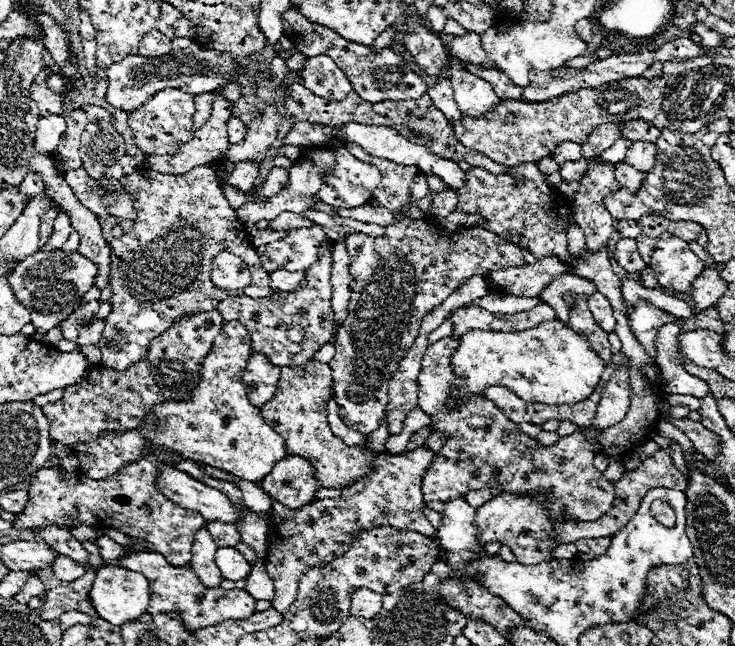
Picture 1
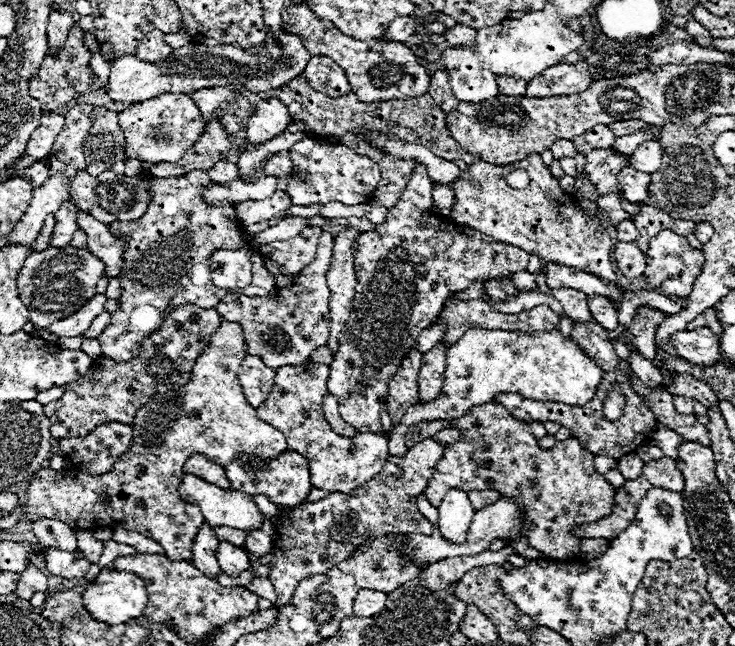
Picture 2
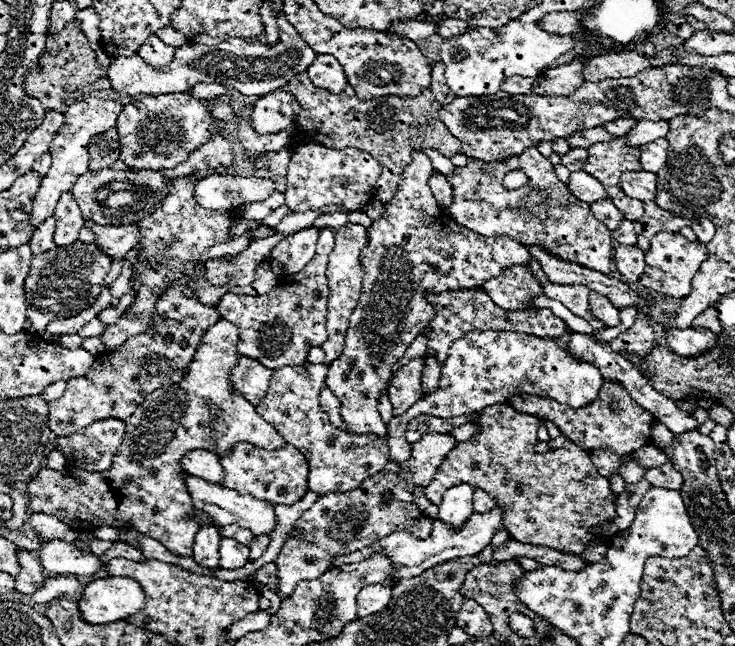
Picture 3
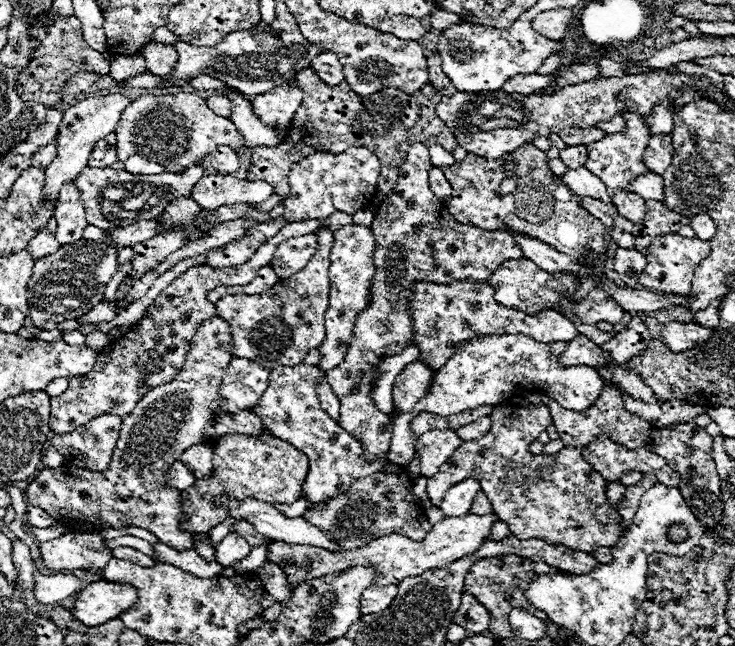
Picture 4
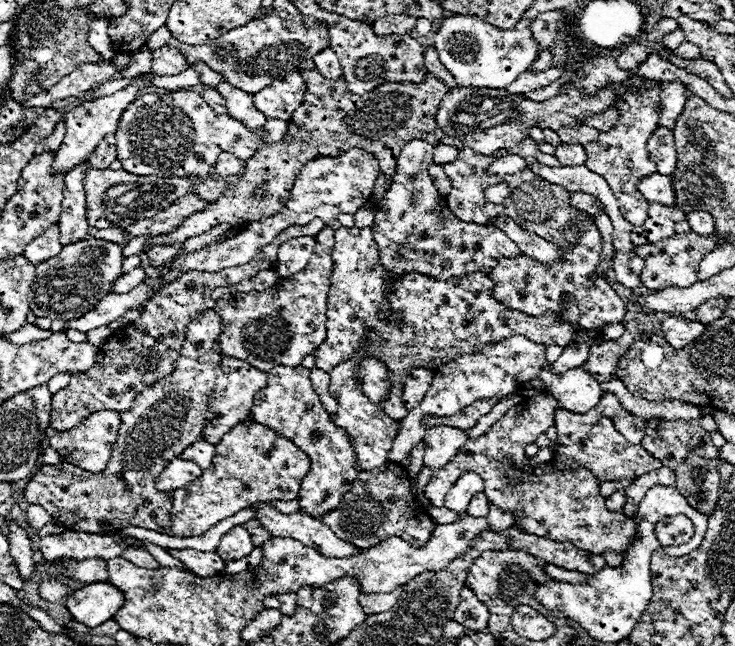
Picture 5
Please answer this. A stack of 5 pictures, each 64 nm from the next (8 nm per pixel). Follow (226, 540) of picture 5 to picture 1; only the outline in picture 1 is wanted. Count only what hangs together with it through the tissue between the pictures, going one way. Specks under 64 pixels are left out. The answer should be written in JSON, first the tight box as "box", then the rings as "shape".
{"box":[216,546,250,580],"shape":[[[230,546],[216,550],[216,564],[218,564],[222,576],[228,580],[240,580],[240,578],[248,576],[248,572],[250,572],[248,560],[236,548],[230,548]]]}

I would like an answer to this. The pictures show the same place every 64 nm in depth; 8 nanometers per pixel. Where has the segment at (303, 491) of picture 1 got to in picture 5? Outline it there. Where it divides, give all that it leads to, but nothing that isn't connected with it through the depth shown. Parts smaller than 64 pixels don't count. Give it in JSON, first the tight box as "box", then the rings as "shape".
{"box":[166,418,310,538],"shape":[[[254,418],[242,420],[216,444],[212,466],[192,484],[168,490],[172,496],[170,528],[166,534],[176,538],[202,536],[224,518],[258,502],[296,500],[304,476],[310,472],[310,458],[292,440],[258,424]]]}

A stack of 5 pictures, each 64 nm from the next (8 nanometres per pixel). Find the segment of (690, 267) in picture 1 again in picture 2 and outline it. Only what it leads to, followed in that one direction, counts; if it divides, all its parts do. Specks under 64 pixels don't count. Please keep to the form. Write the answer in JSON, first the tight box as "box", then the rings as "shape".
{"box":[646,230,704,297],"shape":[[[670,230],[658,232],[654,240],[650,240],[650,248],[646,252],[646,272],[648,284],[652,288],[662,291],[665,295],[687,297],[693,287],[696,276],[702,272],[704,266],[704,252],[692,248],[684,236],[678,236]]]}

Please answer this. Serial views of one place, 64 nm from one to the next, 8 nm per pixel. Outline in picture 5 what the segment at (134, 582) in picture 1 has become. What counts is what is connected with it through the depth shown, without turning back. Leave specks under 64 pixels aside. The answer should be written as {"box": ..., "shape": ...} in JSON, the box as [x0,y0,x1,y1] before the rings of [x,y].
{"box":[66,582,124,628],"shape":[[[94,582],[80,590],[74,590],[74,594],[66,598],[66,608],[76,622],[94,628],[110,620],[122,602],[124,596],[116,586],[108,582]]]}

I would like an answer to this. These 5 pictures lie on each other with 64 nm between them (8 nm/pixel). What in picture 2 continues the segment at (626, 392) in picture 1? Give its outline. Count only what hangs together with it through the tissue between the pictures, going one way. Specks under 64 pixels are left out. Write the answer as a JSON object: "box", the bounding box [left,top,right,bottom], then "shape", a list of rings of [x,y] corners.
{"box":[604,390,624,420],"shape":[[[610,390],[606,400],[604,400],[604,416],[608,420],[618,420],[622,416],[622,410],[624,410],[624,396],[620,394],[620,390]]]}

